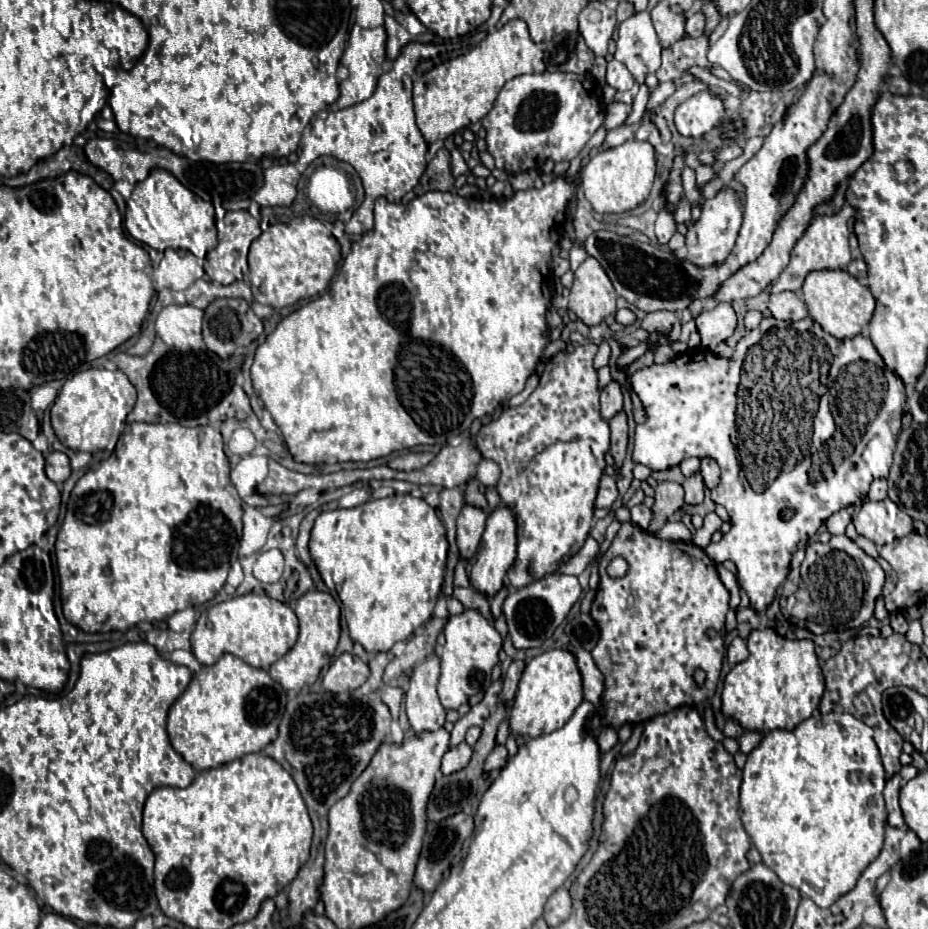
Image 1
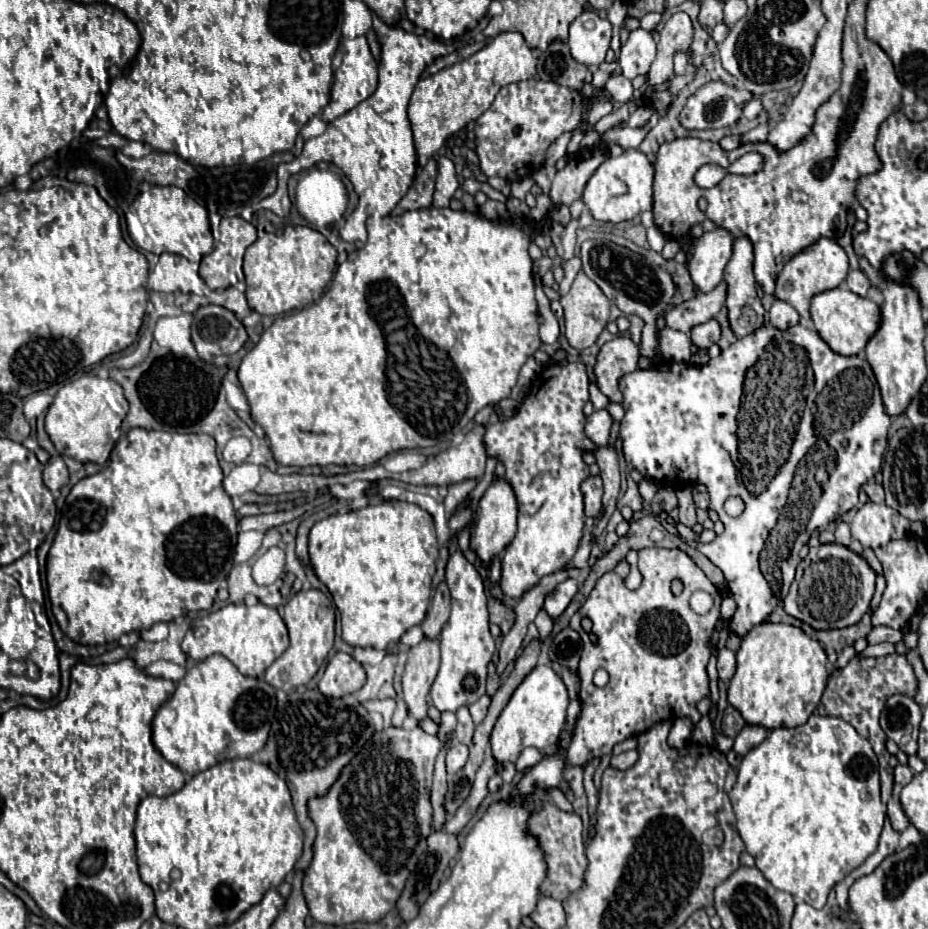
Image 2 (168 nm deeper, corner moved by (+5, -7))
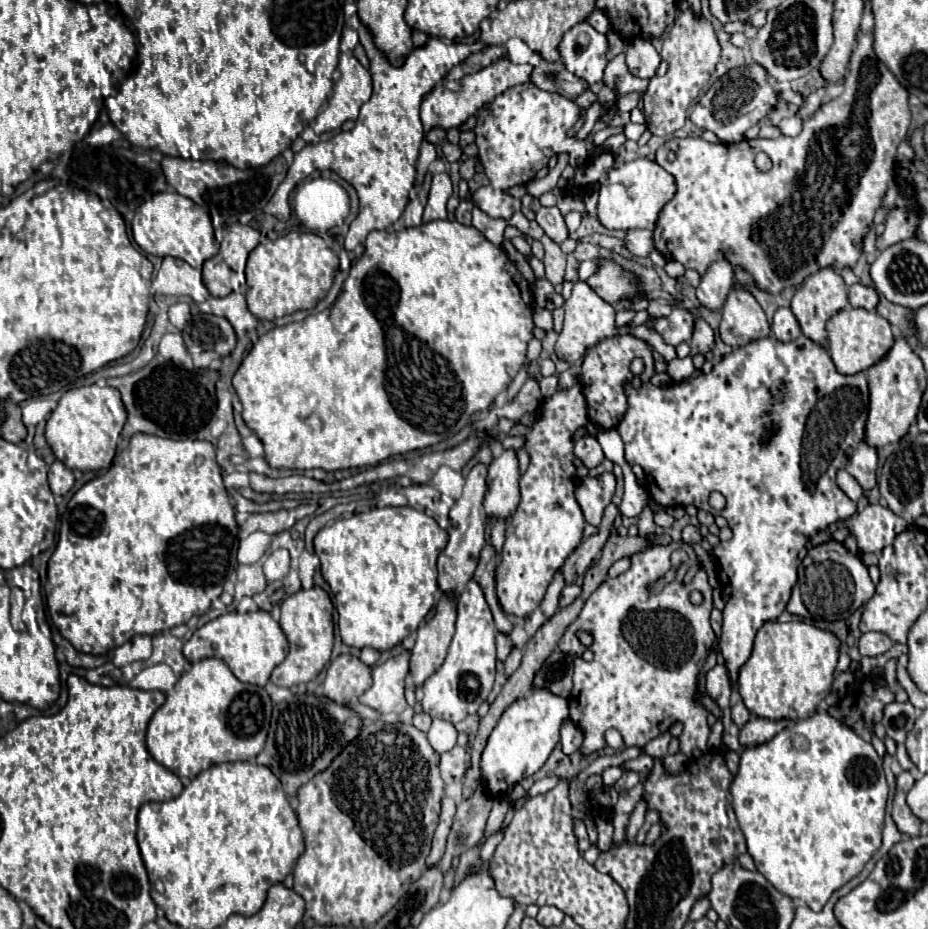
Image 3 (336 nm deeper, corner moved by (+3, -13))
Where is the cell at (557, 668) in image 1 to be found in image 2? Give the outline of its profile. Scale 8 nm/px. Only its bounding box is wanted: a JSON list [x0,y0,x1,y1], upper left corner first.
[490,666,568,762]

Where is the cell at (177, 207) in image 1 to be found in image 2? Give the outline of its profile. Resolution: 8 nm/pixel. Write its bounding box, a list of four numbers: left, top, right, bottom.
[126,186,214,262]

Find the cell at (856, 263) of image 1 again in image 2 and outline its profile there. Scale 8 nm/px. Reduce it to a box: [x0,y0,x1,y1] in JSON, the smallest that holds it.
[846,270,870,296]

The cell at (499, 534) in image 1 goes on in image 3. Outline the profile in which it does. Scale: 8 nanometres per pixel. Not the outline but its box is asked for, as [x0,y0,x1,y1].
[484,450,520,518]

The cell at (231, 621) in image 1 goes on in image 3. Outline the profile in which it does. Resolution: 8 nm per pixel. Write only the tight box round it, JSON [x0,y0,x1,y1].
[184,610,288,686]

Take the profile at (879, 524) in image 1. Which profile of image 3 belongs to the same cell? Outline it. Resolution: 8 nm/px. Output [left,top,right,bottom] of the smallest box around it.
[852,504,886,554]

